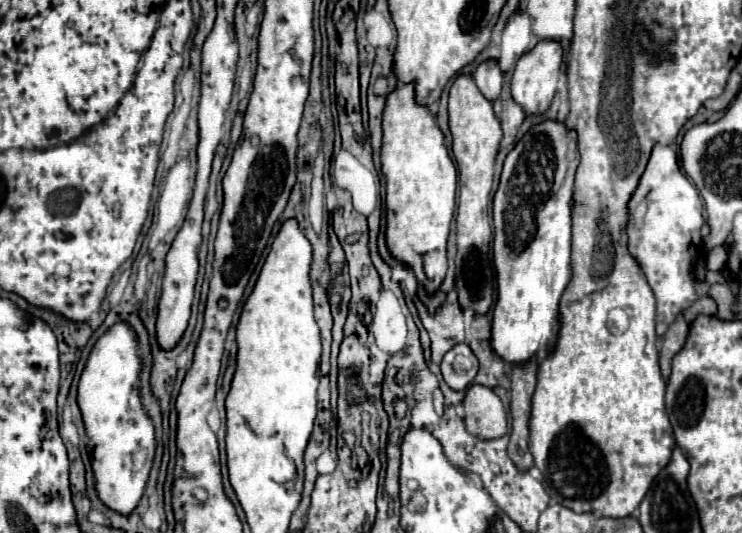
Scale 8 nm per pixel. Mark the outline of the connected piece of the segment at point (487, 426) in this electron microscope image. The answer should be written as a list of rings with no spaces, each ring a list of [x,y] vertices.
[[[470,385],[464,397],[466,429],[484,439],[496,439],[506,433],[506,411],[498,395],[486,385]]]

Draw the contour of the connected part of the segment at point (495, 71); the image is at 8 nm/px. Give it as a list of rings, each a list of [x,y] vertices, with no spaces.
[[[488,59],[488,61],[480,63],[480,65],[476,67],[476,71],[474,71],[472,77],[474,77],[478,89],[484,93],[484,97],[488,97],[490,101],[494,101],[494,99],[500,95],[504,73],[502,73],[498,61]]]

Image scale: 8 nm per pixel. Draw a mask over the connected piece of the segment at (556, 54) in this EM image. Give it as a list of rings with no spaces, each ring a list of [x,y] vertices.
[[[540,41],[532,51],[524,53],[514,69],[512,81],[510,81],[510,91],[514,101],[522,107],[522,111],[528,117],[540,117],[546,113],[552,105],[552,99],[556,95],[556,81],[562,65],[562,47],[556,41]]]

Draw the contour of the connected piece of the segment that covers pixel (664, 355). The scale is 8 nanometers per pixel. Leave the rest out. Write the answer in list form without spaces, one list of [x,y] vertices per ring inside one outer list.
[[[680,313],[676,317],[676,321],[664,333],[664,341],[662,341],[662,347],[660,347],[660,369],[662,369],[664,379],[670,377],[672,357],[682,349],[682,345],[686,341],[686,335],[688,335],[688,323],[686,323],[684,315]]]

